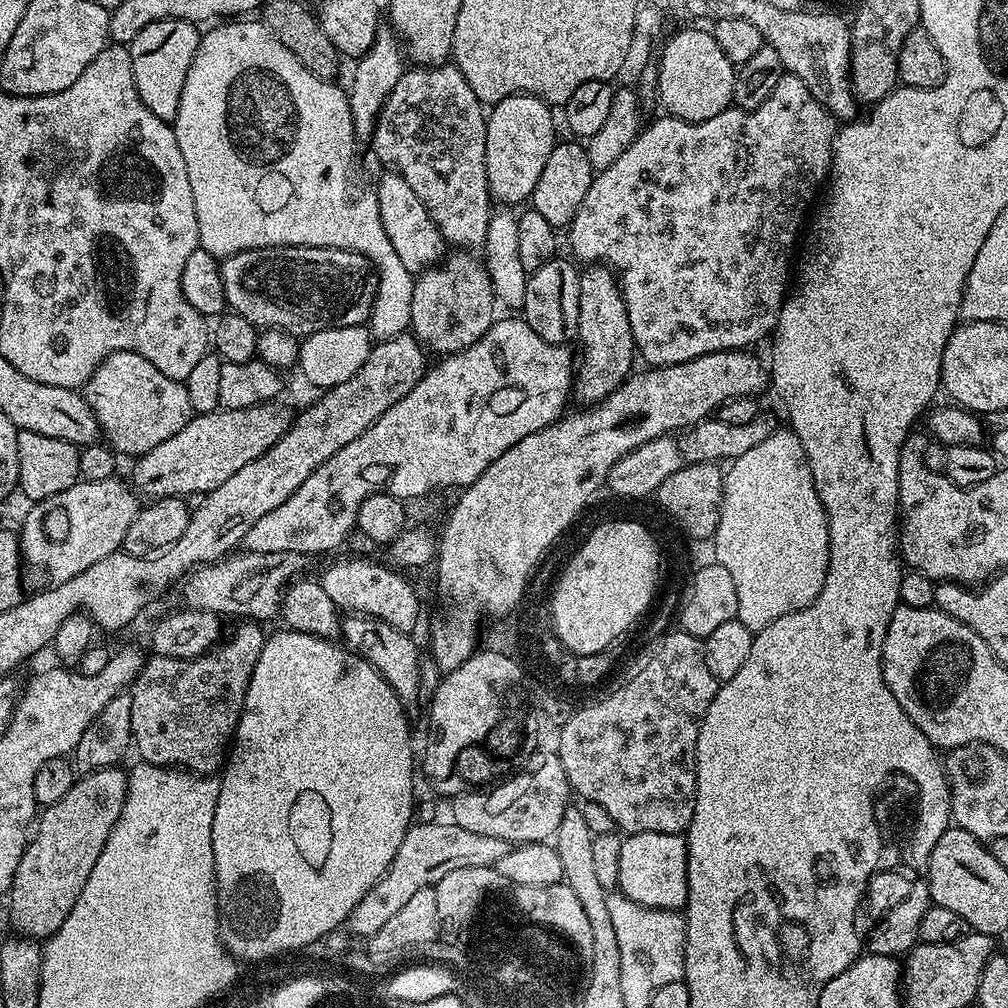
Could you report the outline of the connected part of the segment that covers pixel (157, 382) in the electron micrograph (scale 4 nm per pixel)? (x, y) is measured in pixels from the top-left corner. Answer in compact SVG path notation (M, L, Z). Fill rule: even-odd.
M115 352L107 356L84 383L82 395L98 422L100 436L121 457L145 456L147 452L154 450L154 446L166 442L166 438L174 438L174 434L178 434L178 430L182 430L182 426L186 426L194 415L184 383L170 379L162 374L162 370L158 370L158 366L154 366L154 362L146 362L142 354L133 352Z

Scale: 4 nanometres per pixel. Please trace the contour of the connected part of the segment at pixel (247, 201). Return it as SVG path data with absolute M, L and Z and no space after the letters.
M256 18L220 22L201 35L196 57L186 74L186 86L182 86L182 102L174 121L178 150L182 150L186 174L190 174L190 190L194 190L200 247L217 258L233 256L251 248L345 248L351 252L371 253L376 236L378 240L378 213L372 206L368 209L352 208L352 200L348 197L348 171L352 168L358 141L354 134L354 122L350 118L347 91L343 87L340 89L339 83L310 74L310 70L306 70L306 66L302 66L302 62L298 62L298 58L294 58L282 42L278 42L278 38L274 38L263 22L252 19Z

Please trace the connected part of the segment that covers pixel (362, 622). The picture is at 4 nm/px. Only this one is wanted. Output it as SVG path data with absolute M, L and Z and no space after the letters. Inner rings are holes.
M359 614L345 615L340 622L340 631L343 643L366 662L370 662L370 666L374 666L374 670L378 670L378 674L386 678L394 694L398 694L398 698L406 706L412 706L412 703L422 696L420 669L418 659L416 660L418 652L415 642L411 640L413 637L409 633L398 630L373 616Z

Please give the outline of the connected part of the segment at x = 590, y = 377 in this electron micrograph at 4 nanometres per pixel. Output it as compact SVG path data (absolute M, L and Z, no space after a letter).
M588 266L580 272L580 293L578 294L578 345L584 357L579 357L574 368L574 396L581 400L581 405L596 406L601 400L605 400L608 395L628 379L633 371L632 356L637 355L636 343L630 330L630 318L626 314L626 302L624 295L620 292L620 281L616 278L616 273L607 266Z

